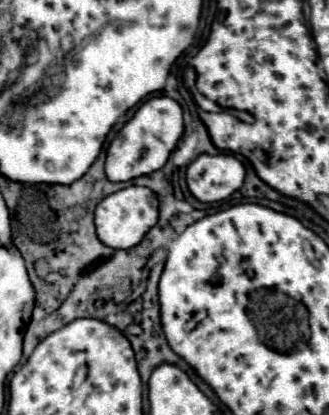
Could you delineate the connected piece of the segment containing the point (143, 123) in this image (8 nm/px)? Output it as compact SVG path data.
M151 97L145 101L133 119L125 123L125 127L117 133L107 149L105 173L111 181L129 181L141 175L149 175L165 165L171 151L175 149L179 137L183 133L183 111L181 105L171 97Z

